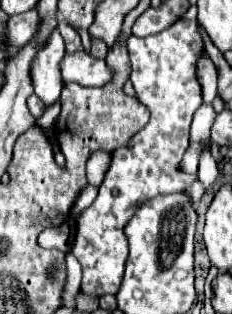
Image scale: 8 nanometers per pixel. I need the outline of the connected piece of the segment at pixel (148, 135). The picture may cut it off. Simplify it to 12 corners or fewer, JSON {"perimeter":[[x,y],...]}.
{"perimeter":[[197,20],[131,36],[131,82],[150,120],[77,218],[81,292],[119,290],[123,226],[179,170],[203,102]]}

